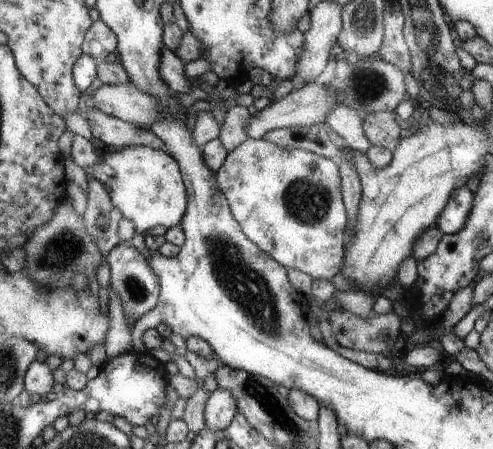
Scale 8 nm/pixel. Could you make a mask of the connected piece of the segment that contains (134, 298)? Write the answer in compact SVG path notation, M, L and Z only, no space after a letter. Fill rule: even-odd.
M120 242L106 254L106 262L110 266L112 288L118 294L120 304L130 318L138 320L144 314L148 314L152 308L156 308L160 292L159 280L154 274L154 269L148 264L148 259L140 250L131 242Z

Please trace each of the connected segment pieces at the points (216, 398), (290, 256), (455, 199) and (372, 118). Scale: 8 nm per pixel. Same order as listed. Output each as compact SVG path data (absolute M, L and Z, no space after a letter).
M216 387L206 402L204 410L205 427L216 430L216 432L222 432L230 426L238 412L239 405L235 396L224 388Z
M248 137L228 152L224 164L215 172L215 178L243 232L280 266L296 268L313 279L330 280L341 272L348 217L337 161L305 150L280 148L263 138Z
M467 186L458 188L452 194L447 208L442 212L442 220L438 220L437 228L442 234L456 234L462 230L462 226L466 224L470 212L472 212L472 204L474 202L474 195Z
M378 111L364 114L363 129L372 146L381 146L394 152L400 142L400 125L393 111Z

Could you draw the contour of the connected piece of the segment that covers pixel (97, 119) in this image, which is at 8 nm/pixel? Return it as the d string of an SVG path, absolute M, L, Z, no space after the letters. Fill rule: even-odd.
M96 107L86 110L86 120L92 136L98 138L103 146L120 149L140 145L166 152L165 145L150 128L140 128L140 126L134 126L130 122L108 116Z

